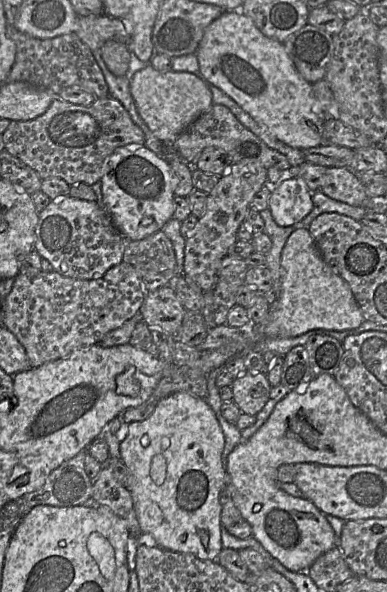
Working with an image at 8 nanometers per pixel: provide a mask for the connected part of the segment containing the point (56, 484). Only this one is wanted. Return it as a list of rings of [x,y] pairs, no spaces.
[[[87,449],[64,461],[51,471],[44,484],[23,496],[28,508],[36,505],[78,506],[92,499],[92,480],[84,468]]]

